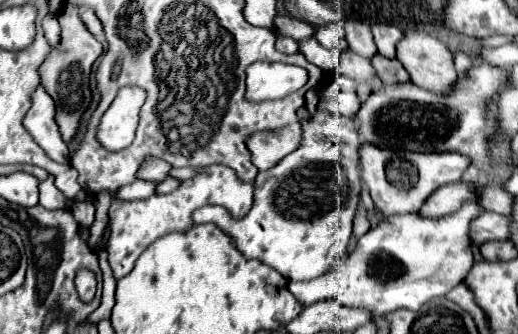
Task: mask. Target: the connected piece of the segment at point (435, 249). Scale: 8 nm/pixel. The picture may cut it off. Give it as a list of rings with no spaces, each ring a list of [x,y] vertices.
[[[477,198],[465,200],[457,212],[451,212],[441,218],[423,218],[417,212],[411,214],[393,214],[375,224],[365,236],[359,238],[355,250],[349,256],[337,260],[337,268],[331,268],[323,276],[309,282],[289,282],[291,294],[303,304],[315,304],[321,300],[337,300],[345,308],[367,310],[373,318],[385,316],[395,310],[419,310],[425,302],[437,296],[445,296],[455,288],[473,266],[473,252],[469,240],[469,224],[481,216],[485,210]]]

